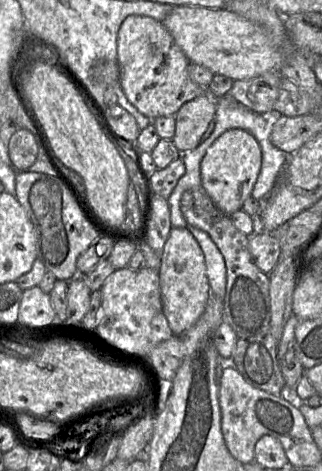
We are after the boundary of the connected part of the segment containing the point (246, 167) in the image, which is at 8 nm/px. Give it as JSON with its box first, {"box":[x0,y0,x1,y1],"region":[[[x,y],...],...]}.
{"box":[200,128,262,216],"region":[[[232,128],[222,133],[208,148],[200,164],[202,187],[215,206],[231,216],[242,209],[258,179],[262,162],[261,148],[248,131]]]}

